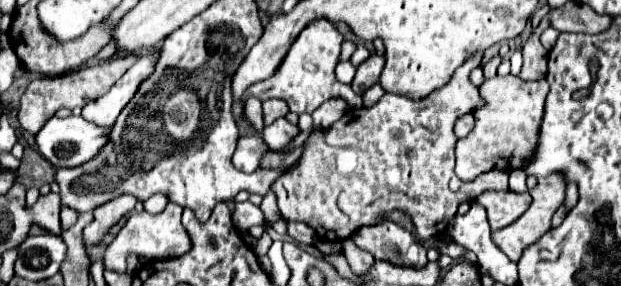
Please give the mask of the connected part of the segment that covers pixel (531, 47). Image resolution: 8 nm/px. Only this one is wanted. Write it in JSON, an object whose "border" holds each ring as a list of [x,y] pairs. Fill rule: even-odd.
{"border":[[[543,18],[534,29],[534,33],[530,35],[530,39],[524,43],[522,47],[522,55],[524,55],[524,65],[522,65],[522,79],[542,79],[546,75],[546,65],[548,65],[548,51],[542,47],[540,43],[540,33],[550,26],[549,19]]]}

